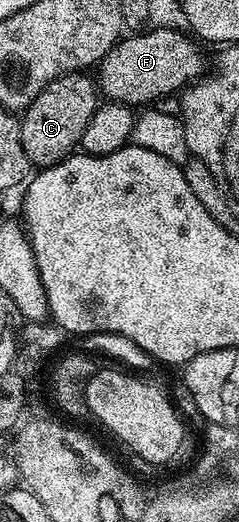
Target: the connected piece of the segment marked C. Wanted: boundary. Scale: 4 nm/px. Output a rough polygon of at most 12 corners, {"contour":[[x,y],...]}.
{"contour":[[81,71],[56,78],[21,113],[39,169],[81,145],[100,93]]}

